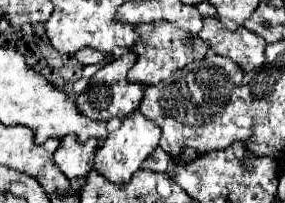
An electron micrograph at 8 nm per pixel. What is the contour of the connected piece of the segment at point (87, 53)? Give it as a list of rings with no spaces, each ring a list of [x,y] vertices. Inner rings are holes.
[[[82,49],[76,53],[76,59],[82,65],[100,65],[106,59],[106,53],[102,51],[94,51],[94,49]]]

